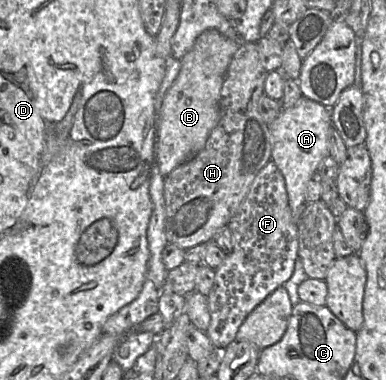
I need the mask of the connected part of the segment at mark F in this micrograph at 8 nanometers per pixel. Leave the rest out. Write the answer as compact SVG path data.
M273 160L259 171L250 189L228 224L233 236L233 250L215 270L214 285L207 296L211 320L207 331L212 344L223 351L236 339L246 317L276 288L284 285L293 274L298 257L298 226L288 203L285 179Z

